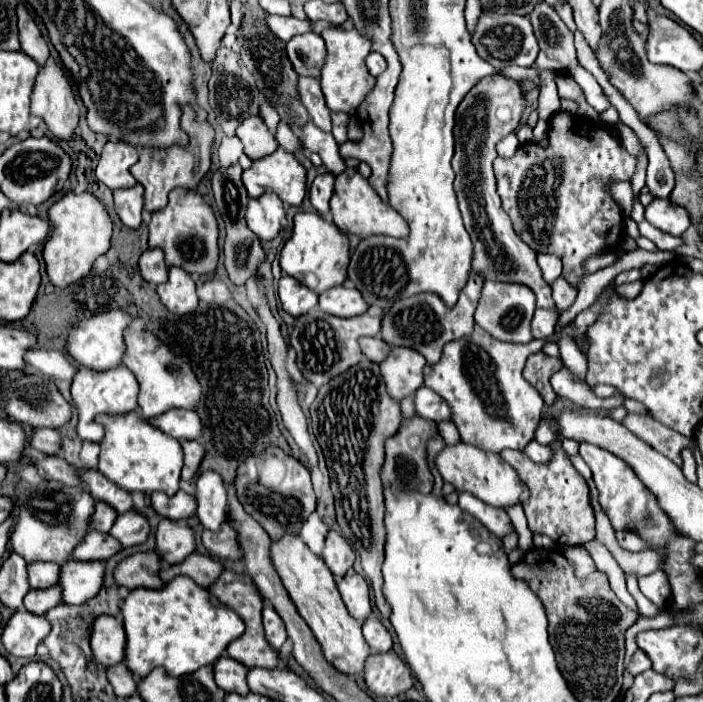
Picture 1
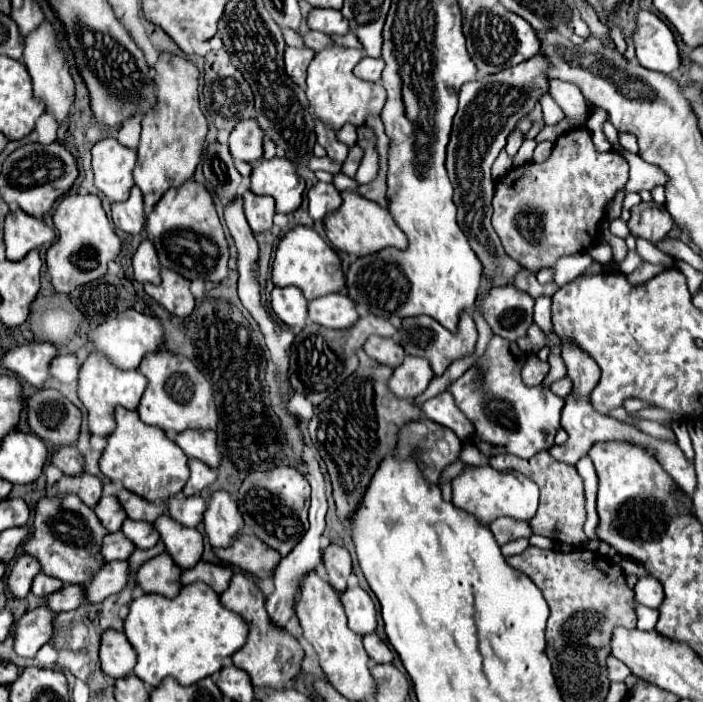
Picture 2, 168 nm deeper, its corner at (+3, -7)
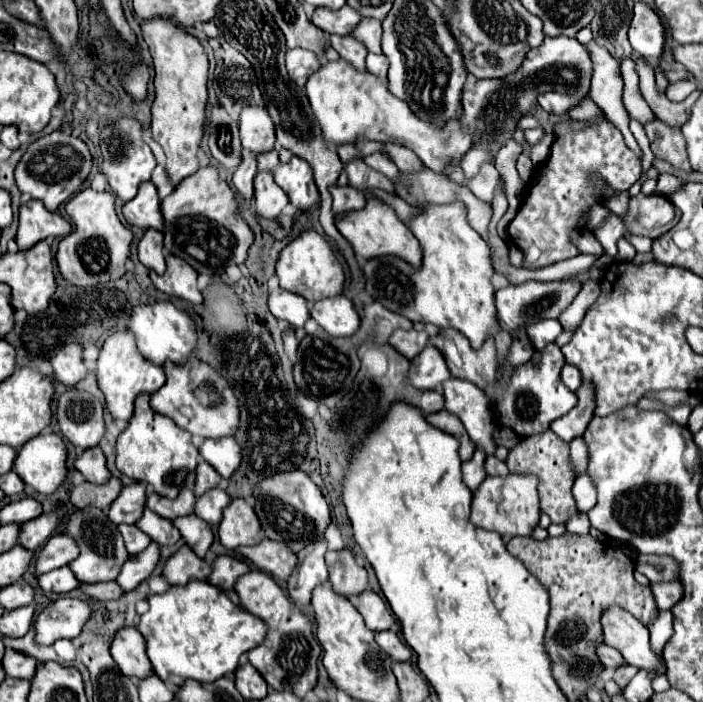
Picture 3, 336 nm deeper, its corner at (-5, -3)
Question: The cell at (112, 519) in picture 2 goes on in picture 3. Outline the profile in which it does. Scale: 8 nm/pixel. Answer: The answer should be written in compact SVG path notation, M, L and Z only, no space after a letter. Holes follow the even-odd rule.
M134 483L128 487L122 487L118 499L110 505L108 517L120 525L120 523L128 523L134 525L140 517L142 511L146 507L146 485L144 483Z

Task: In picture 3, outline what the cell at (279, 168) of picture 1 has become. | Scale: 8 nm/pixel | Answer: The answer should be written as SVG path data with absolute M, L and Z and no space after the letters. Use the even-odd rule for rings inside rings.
M292 157L290 163L280 165L274 171L274 179L286 191L290 203L300 211L306 211L320 201L312 169L300 157Z

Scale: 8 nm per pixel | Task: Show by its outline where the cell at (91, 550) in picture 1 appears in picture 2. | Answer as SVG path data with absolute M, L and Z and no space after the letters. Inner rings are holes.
M122 531L108 533L106 539L102 541L102 559L104 561L116 561L116 559L126 561L132 551L134 551L134 545L122 535Z

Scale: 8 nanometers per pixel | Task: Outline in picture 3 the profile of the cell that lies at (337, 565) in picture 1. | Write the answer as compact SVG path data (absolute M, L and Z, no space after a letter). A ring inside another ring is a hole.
M350 549L328 551L326 565L328 565L328 573L330 573L330 585L338 595L342 595L342 597L360 595L366 589L368 573L364 567L356 565Z

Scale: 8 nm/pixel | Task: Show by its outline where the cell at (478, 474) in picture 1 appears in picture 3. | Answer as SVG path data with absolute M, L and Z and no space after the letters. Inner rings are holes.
M508 475L508 477L486 477L472 497L472 523L510 537L530 537L540 519L538 505L538 479L534 475Z

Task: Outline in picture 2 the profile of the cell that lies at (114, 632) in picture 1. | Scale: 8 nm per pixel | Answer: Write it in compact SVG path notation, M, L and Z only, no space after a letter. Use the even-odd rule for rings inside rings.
M114 629L104 631L100 643L102 671L112 679L120 679L134 669L134 663L136 663L136 651L130 647L126 635Z

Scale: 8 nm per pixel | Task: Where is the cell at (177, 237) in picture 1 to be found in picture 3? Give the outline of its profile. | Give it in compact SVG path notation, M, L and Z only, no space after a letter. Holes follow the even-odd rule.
M202 167L194 175L182 179L176 191L162 199L164 215L164 247L188 261L198 273L222 273L226 265L240 265L254 241L254 231L240 215L240 203L230 185L220 179L216 167Z

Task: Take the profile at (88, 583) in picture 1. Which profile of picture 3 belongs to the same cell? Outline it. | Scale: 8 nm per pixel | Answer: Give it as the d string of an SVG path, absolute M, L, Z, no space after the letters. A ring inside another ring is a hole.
M150 543L140 555L134 555L130 557L120 575L118 575L118 585L124 589L124 591L132 591L134 587L138 587L144 579L150 577L150 573L156 569L160 561L160 545L158 543Z

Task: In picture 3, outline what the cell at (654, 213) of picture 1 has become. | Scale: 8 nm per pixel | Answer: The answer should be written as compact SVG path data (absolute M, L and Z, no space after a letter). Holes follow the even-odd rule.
M636 195L630 199L624 225L628 233L658 239L680 221L680 213L664 195Z

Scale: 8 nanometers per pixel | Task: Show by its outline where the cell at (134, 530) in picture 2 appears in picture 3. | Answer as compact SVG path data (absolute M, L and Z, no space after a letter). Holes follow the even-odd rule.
M144 509L142 519L136 523L146 535L152 537L152 541L156 541L158 545L174 545L182 535L180 531L174 527L172 521L162 519L160 515L156 515L150 509Z

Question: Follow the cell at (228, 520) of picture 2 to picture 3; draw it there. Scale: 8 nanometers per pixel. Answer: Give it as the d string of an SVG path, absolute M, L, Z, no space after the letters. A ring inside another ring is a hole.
M232 499L232 503L224 509L224 519L220 523L218 535L226 549L236 549L240 545L260 543L256 539L260 531L260 521L254 509L244 499Z

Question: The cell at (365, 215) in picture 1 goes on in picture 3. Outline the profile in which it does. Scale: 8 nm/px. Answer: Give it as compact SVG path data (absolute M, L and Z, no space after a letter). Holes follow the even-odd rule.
M370 199L368 205L360 211L350 211L346 213L338 223L336 223L338 231L350 241L352 249L356 255L360 255L362 259L374 259L374 257L386 257L386 255L394 255L404 259L406 263L410 263L412 267L420 267L422 265L422 247L418 243L418 239L414 237L414 233L398 219L396 211L382 203L382 201L374 201Z

